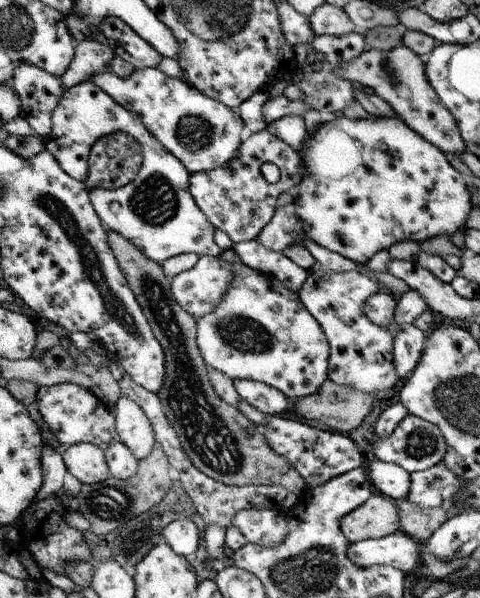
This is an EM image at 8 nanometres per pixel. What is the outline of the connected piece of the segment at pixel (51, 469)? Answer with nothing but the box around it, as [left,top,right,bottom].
[36,443,67,501]

